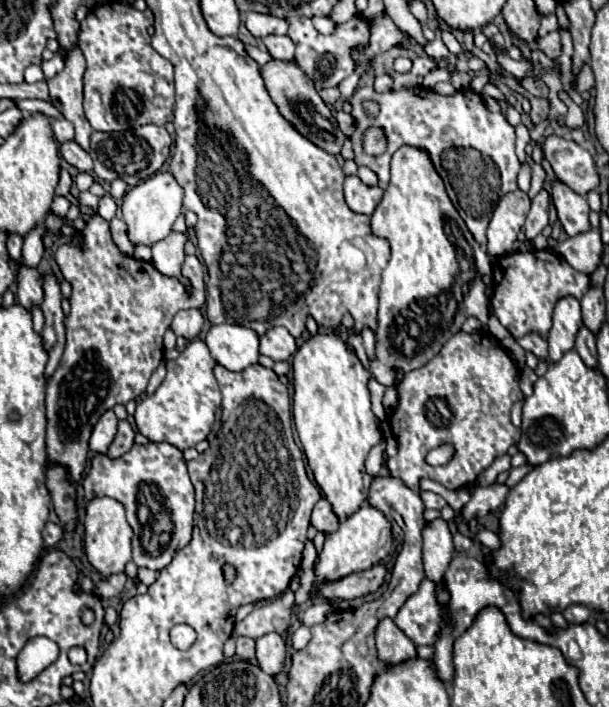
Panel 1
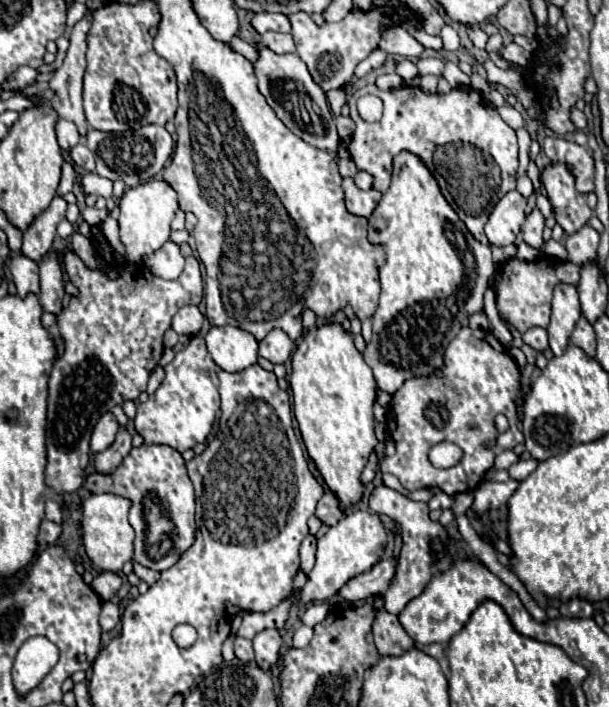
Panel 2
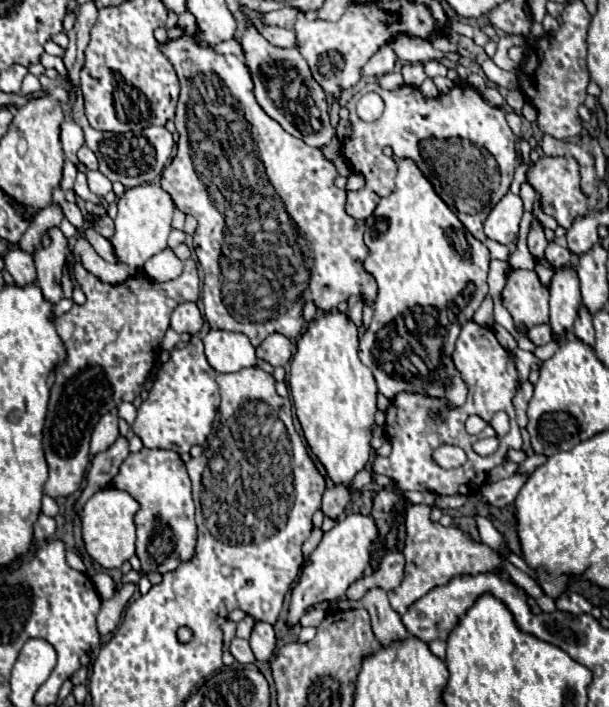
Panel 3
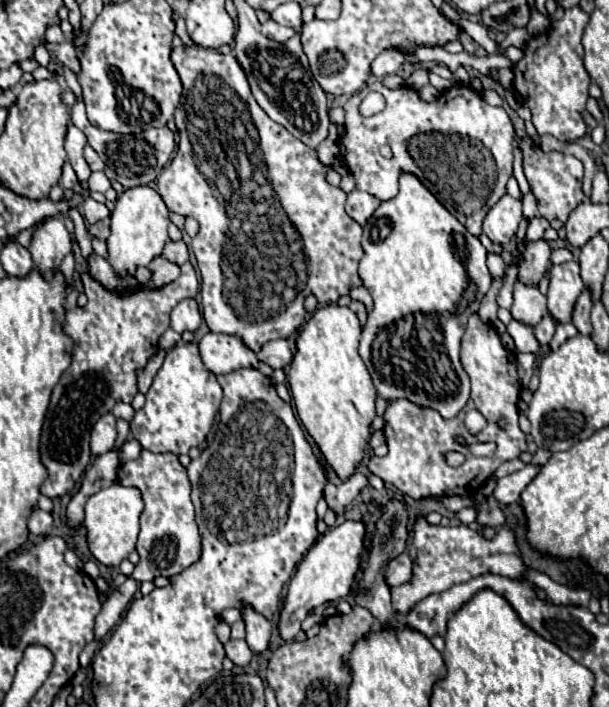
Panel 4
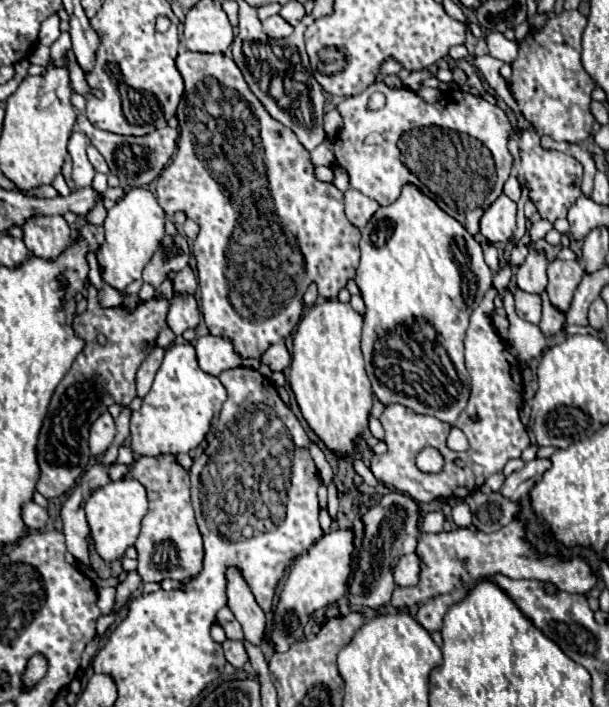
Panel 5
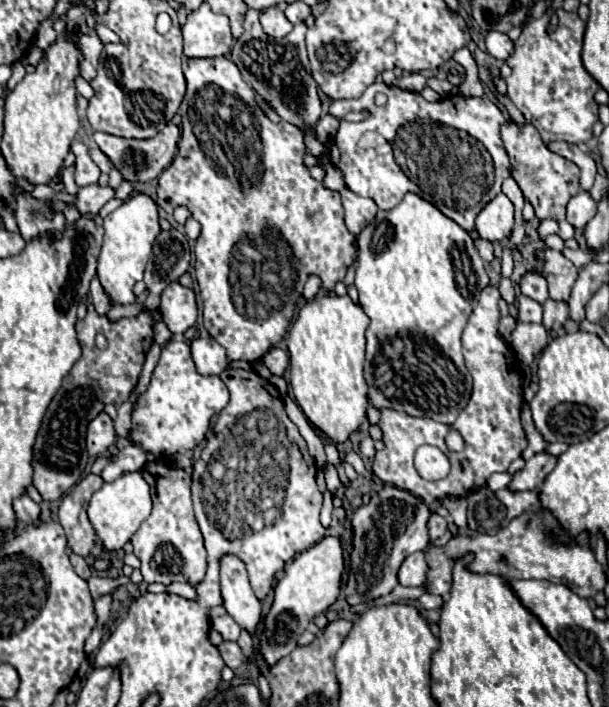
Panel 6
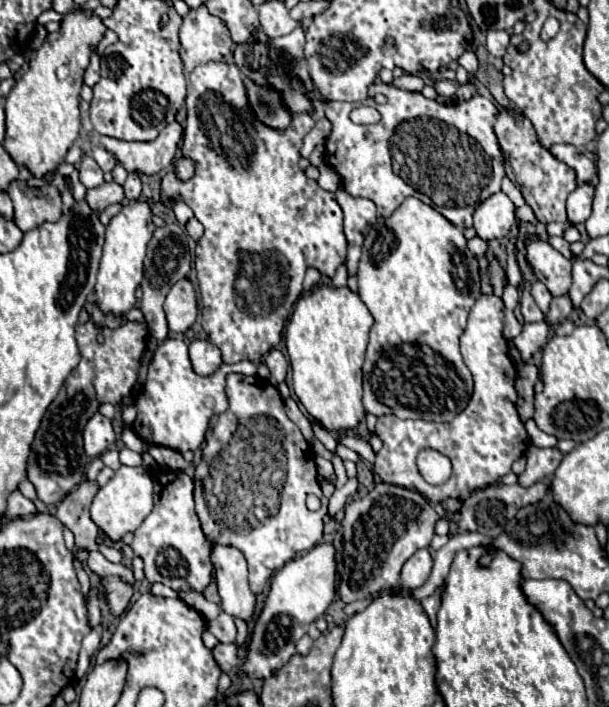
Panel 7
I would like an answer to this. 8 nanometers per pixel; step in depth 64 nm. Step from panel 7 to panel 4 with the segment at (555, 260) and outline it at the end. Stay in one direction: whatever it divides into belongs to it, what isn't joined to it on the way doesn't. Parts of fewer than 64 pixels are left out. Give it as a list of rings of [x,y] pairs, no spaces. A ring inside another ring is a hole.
[[[566,262],[552,266],[550,288],[548,288],[548,310],[554,322],[564,324],[572,320],[574,304],[584,290],[580,280],[580,266],[576,262]]]

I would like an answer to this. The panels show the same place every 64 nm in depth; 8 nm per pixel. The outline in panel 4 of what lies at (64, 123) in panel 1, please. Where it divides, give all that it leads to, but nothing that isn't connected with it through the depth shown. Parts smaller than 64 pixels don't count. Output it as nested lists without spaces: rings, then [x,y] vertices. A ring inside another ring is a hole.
[[[68,122],[68,130],[66,130],[66,138],[64,138],[64,148],[66,148],[66,154],[68,154],[68,160],[70,160],[72,168],[78,174],[78,180],[82,182],[84,188],[88,188],[90,168],[88,168],[88,164],[84,164],[84,156],[82,156],[84,146],[86,146],[84,132],[78,130],[72,122]]]

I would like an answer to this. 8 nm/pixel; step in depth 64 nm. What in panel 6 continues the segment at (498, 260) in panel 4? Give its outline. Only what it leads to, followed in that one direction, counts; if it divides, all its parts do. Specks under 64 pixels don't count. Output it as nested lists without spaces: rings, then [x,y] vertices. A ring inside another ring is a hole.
[[[478,238],[474,244],[484,261],[491,262],[494,259],[494,249],[491,242]]]

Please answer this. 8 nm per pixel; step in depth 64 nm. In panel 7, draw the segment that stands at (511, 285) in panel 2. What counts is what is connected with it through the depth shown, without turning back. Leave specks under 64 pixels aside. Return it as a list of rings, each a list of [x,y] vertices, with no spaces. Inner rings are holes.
[[[524,290],[522,296],[520,296],[520,308],[522,308],[524,322],[542,322],[542,320],[544,320],[542,310],[540,310],[538,304],[532,300],[532,294],[530,294],[528,290]]]

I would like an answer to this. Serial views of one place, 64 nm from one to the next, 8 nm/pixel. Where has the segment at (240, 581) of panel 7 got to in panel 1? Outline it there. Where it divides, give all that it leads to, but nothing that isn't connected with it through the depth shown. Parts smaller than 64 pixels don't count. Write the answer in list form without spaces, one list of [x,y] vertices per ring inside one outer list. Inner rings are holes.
[[[272,632],[256,640],[256,658],[258,666],[268,672],[270,676],[276,676],[284,670],[286,662],[286,642],[280,634]]]

